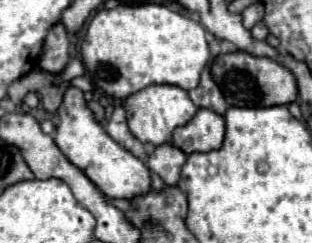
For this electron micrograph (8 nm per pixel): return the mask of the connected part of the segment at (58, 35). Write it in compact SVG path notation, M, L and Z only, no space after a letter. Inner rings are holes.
M56 23L44 39L44 55L40 67L46 73L60 73L68 65L68 33L62 23Z

